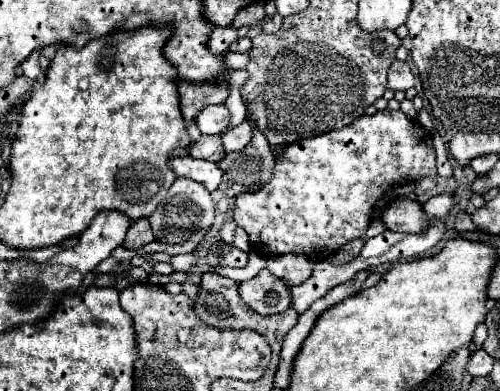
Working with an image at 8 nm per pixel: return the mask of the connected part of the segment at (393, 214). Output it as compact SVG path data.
M412 199L392 201L384 209L382 219L388 229L402 231L402 233L420 233L420 231L426 231L432 223L436 223L434 219L424 219L424 213L420 211L420 203Z

